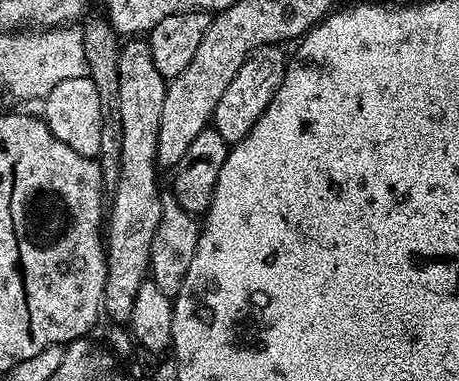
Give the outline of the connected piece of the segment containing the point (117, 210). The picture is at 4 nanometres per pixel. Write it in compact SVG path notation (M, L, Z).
M131 37L120 49L120 85L122 146L120 175L114 183L109 195L109 220L105 231L105 250L107 252L107 276L103 290L102 310L112 324L123 325L130 320L133 313L133 301L137 301L137 289L145 282L151 265L153 249L153 233L157 233L157 225L161 221L161 209L164 196L159 195L159 174L161 168L157 162L157 129L161 129L161 108L165 105L165 93L168 80L157 73L157 65L153 65L153 53L142 38Z

